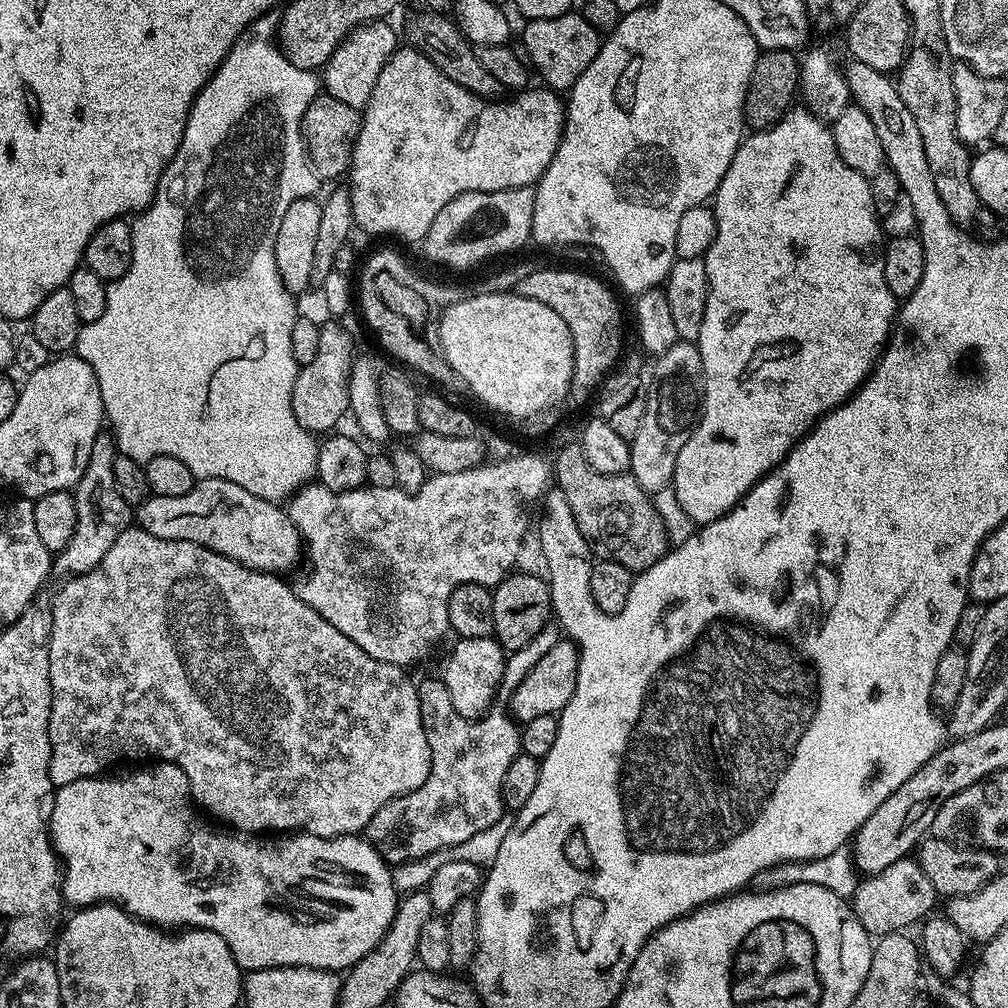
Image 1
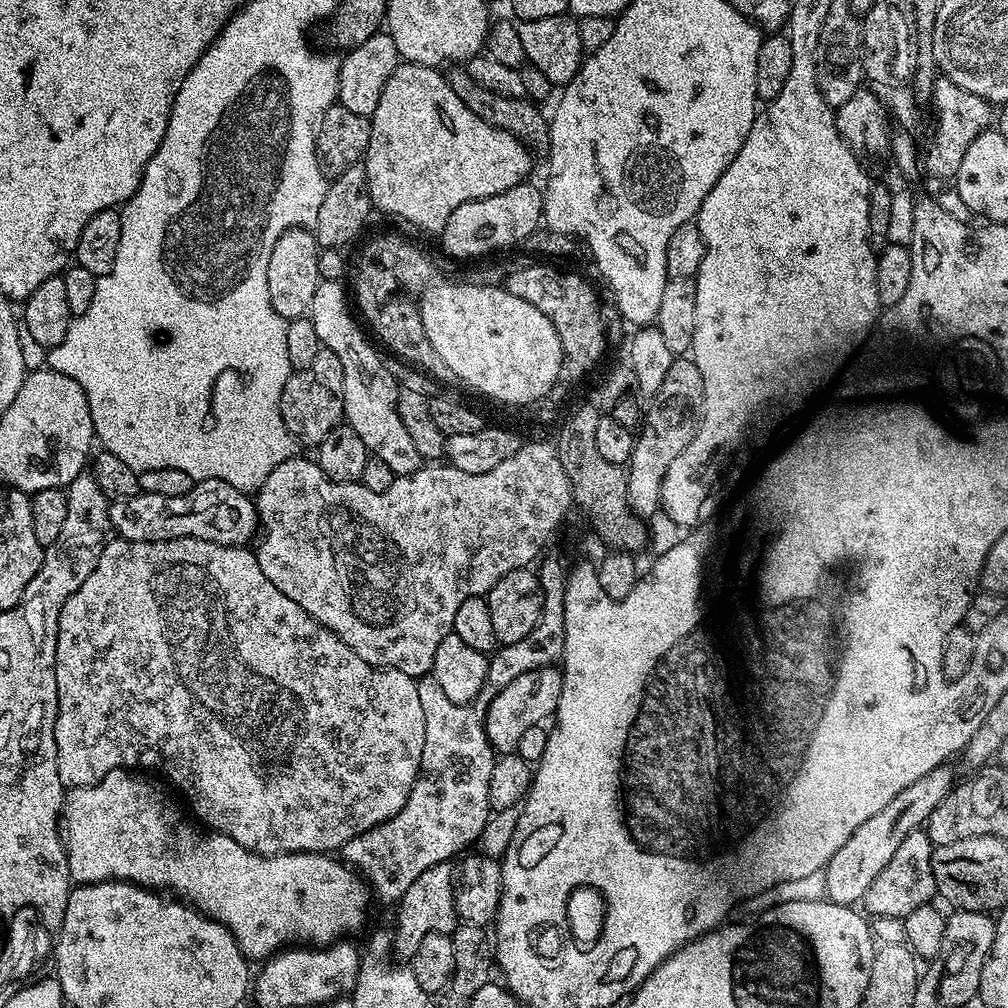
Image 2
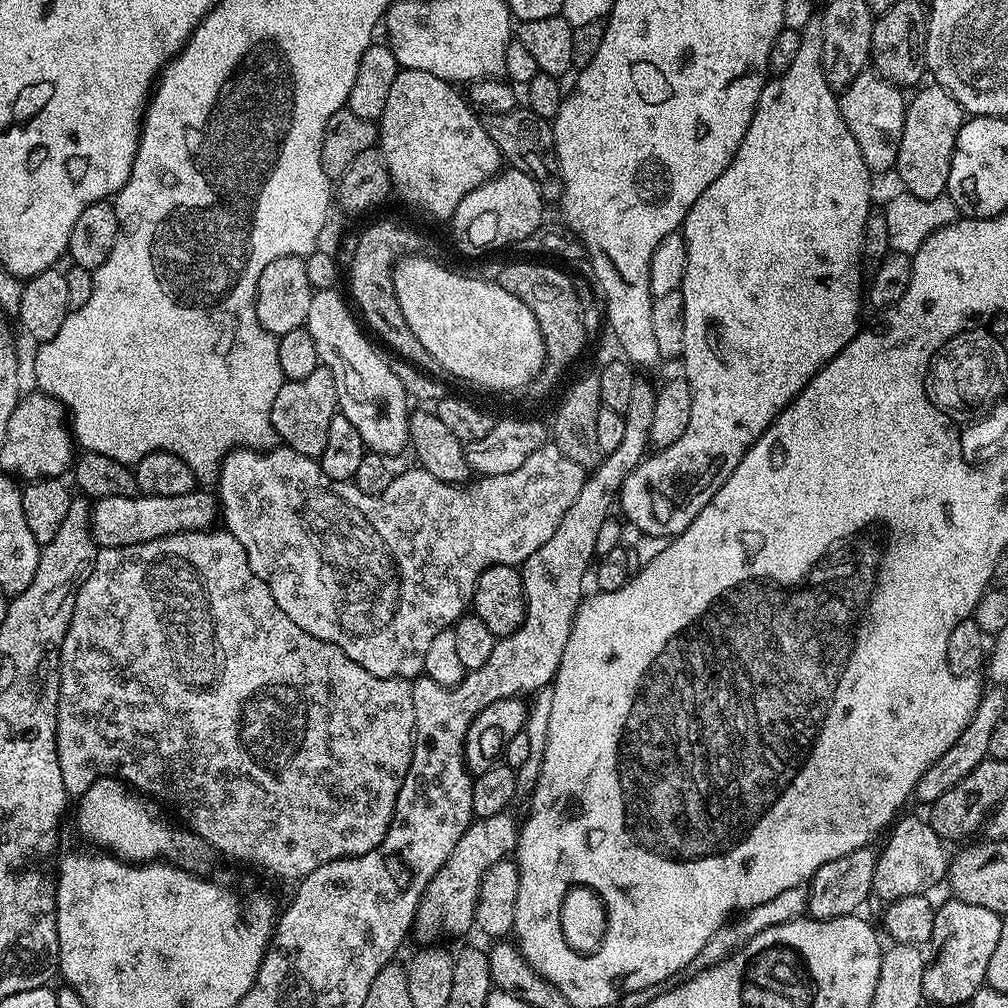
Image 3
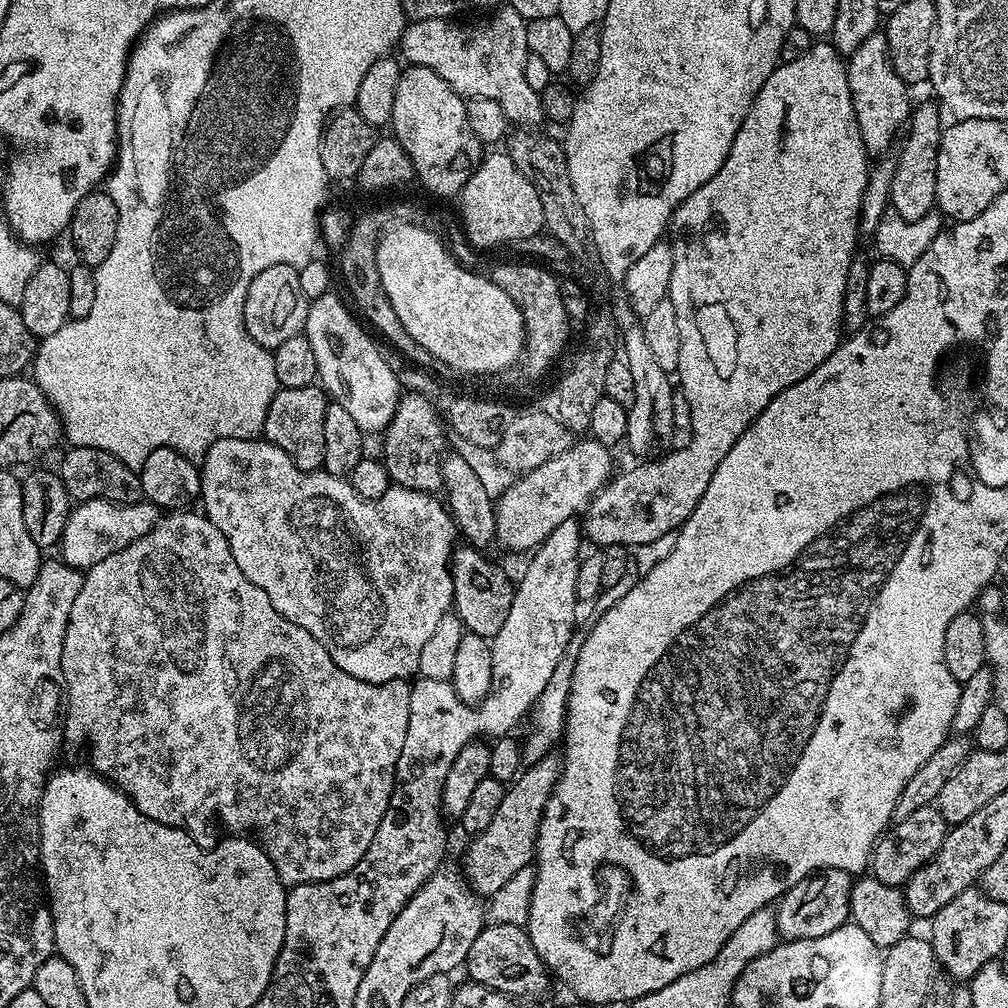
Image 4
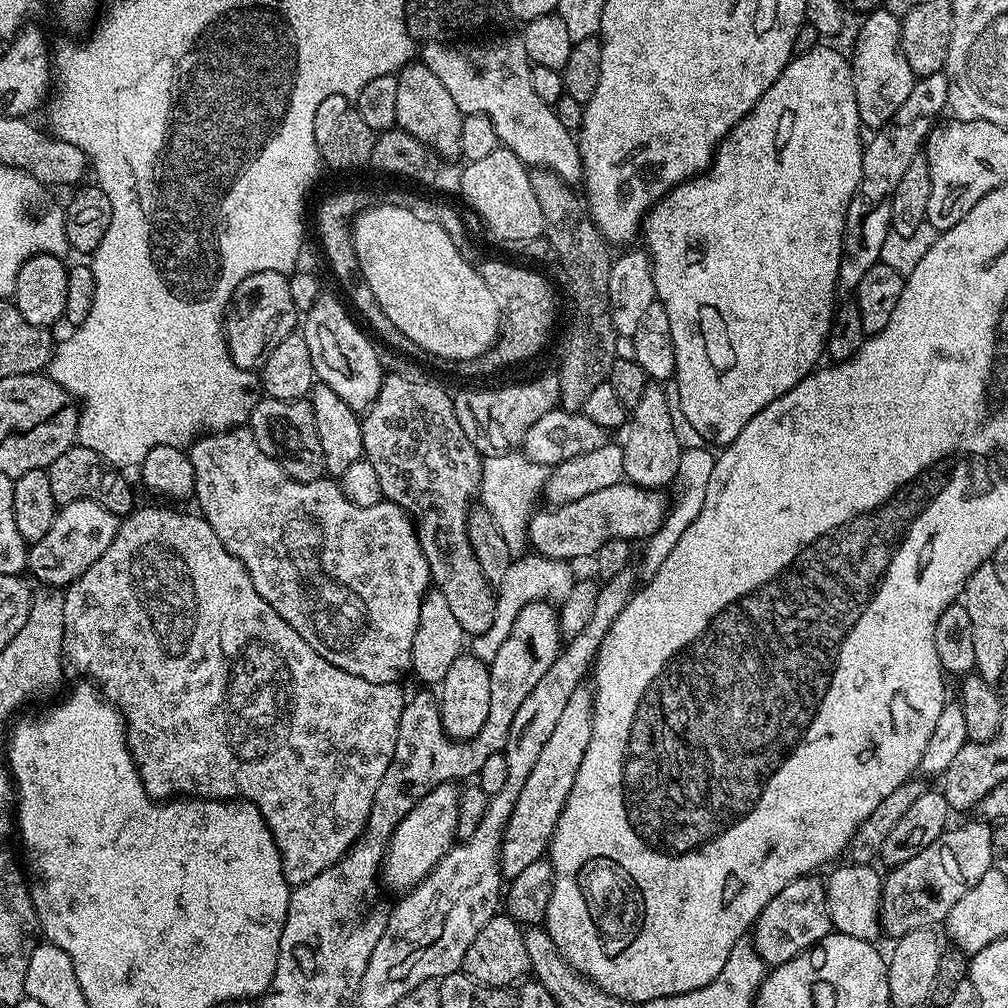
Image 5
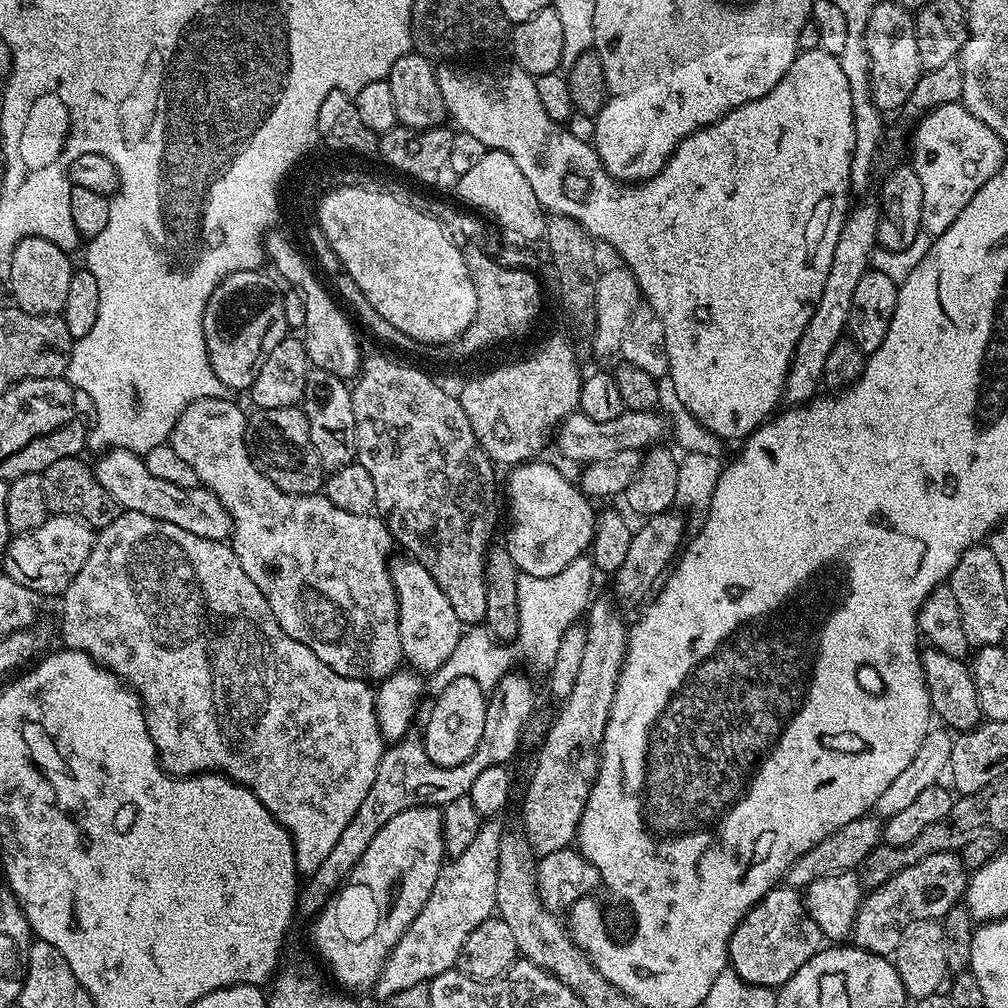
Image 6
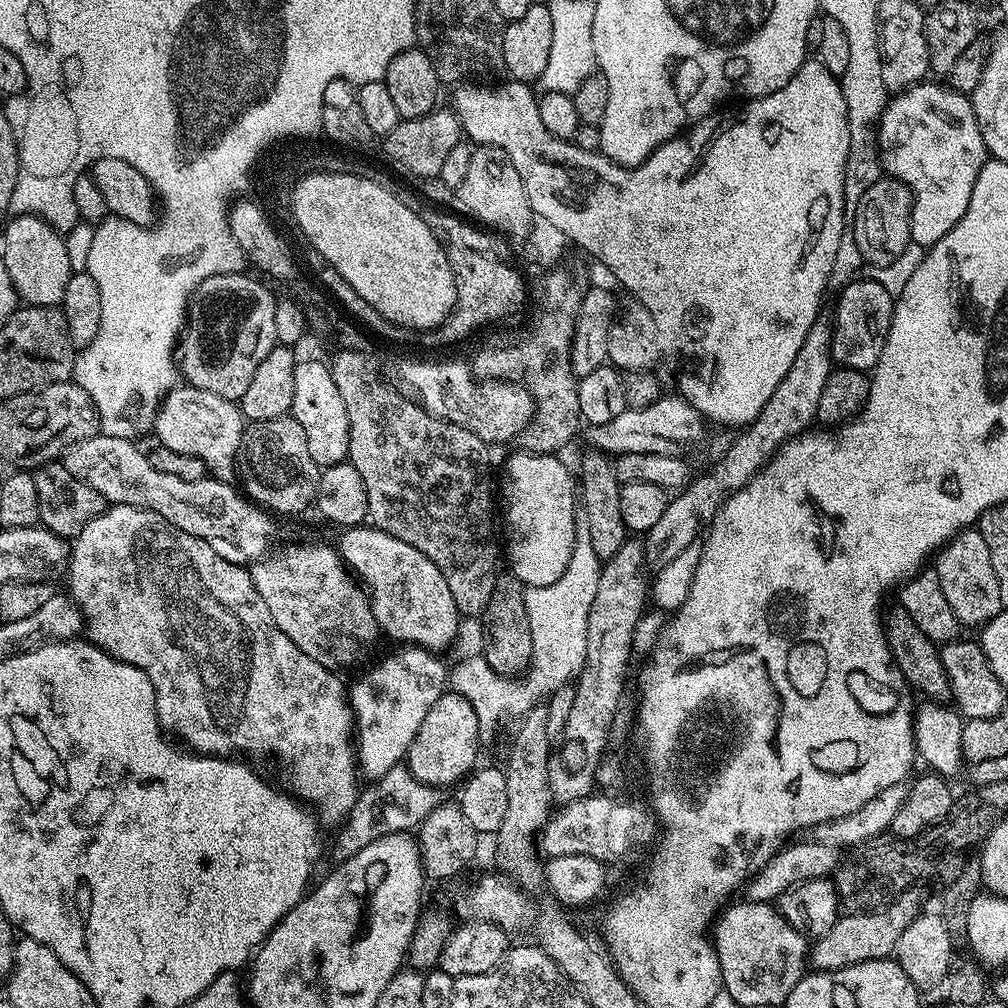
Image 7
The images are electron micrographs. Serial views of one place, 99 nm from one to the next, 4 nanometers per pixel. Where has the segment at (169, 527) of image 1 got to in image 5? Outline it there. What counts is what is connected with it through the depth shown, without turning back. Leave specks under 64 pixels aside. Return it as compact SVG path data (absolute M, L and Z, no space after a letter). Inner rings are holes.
M79 500L63 505L57 511L54 518L54 526L42 534L42 538L31 541L28 549L27 571L32 572L31 579L44 586L51 586L61 590L67 589L69 584L73 584L106 550L110 547L110 542L120 529L121 517L114 515L106 506L98 502L89 500Z

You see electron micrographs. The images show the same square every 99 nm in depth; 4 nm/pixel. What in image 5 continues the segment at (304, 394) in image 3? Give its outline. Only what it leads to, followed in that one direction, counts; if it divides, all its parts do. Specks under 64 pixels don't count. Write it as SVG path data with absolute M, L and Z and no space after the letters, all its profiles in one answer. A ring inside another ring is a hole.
M261 398L254 406L247 427L251 428L254 438L263 452L280 463L282 470L286 470L286 474L290 478L294 478L298 482L314 482L325 475L322 442L318 439L318 422L314 422L314 410L307 399L270 400Z

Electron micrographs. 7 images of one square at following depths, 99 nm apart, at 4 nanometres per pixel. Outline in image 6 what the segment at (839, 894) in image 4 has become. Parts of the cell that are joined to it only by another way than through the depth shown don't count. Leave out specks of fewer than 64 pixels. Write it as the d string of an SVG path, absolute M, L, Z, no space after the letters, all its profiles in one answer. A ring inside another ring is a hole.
M774 886L738 922L728 943L728 963L731 971L738 973L747 984L761 984L764 988L776 990L794 974L798 974L798 970L806 966L806 962L820 951L824 943L822 930L818 930L818 924L814 918L810 918L803 895L795 888Z

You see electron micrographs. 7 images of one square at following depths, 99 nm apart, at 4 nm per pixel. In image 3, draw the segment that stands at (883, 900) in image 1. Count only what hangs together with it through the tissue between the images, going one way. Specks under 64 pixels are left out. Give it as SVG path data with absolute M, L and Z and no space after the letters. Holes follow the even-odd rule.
M908 816L905 820L897 819L887 836L888 841L885 842L884 849L879 849L874 866L872 890L877 897L880 895L884 902L901 900L907 896L927 893L927 888L945 883L950 853L944 849L947 848L945 841L941 840L927 819L919 820L916 816Z

